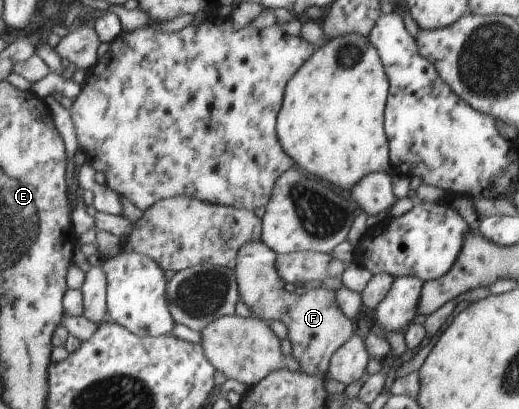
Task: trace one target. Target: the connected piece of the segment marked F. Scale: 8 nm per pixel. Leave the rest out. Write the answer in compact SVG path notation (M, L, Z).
M263 241L247 242L237 252L234 268L238 293L253 317L268 323L286 325L287 337L292 345L292 356L300 364L301 371L310 375L324 376L328 372L333 353L347 342L358 330L355 321L348 319L335 300L335 291L329 288L310 288L304 295L285 289L285 282L276 269L276 258Z

